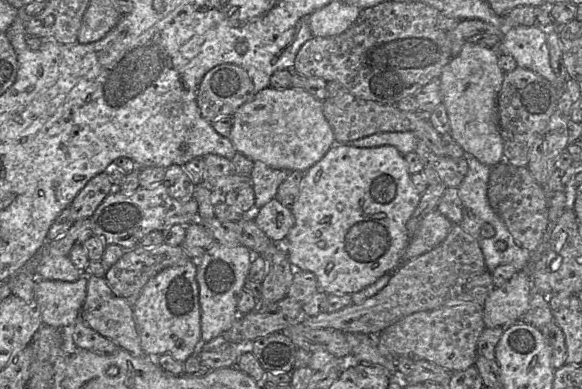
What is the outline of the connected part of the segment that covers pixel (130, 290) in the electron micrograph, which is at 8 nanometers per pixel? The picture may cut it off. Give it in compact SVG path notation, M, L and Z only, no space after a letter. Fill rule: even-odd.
M166 243L154 247L137 246L123 254L123 256L112 265L104 276L113 293L125 299L133 308L142 289L146 283L162 270L181 266L190 261L182 246L170 246Z

